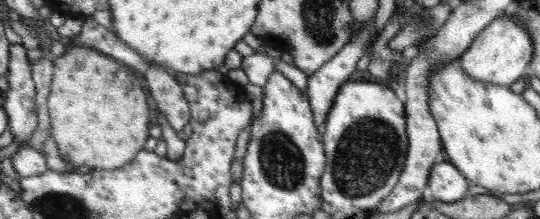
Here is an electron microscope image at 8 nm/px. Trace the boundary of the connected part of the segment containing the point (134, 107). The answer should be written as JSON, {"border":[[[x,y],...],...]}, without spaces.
{"border":[[[75,44],[55,58],[55,79],[49,110],[53,122],[53,133],[61,155],[71,161],[76,168],[91,167],[92,170],[117,170],[132,163],[143,150],[149,136],[147,122],[151,119],[147,108],[147,96],[141,84],[133,84],[135,76],[129,68],[123,68],[121,62],[97,49],[85,48]]]}

